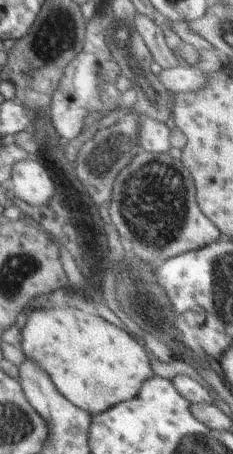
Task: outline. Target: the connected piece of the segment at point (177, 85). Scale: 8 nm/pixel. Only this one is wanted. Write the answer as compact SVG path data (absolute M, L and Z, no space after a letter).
M197 65L182 66L164 69L157 75L161 84L168 90L176 93L187 93L202 88L208 84L208 75L200 72Z

